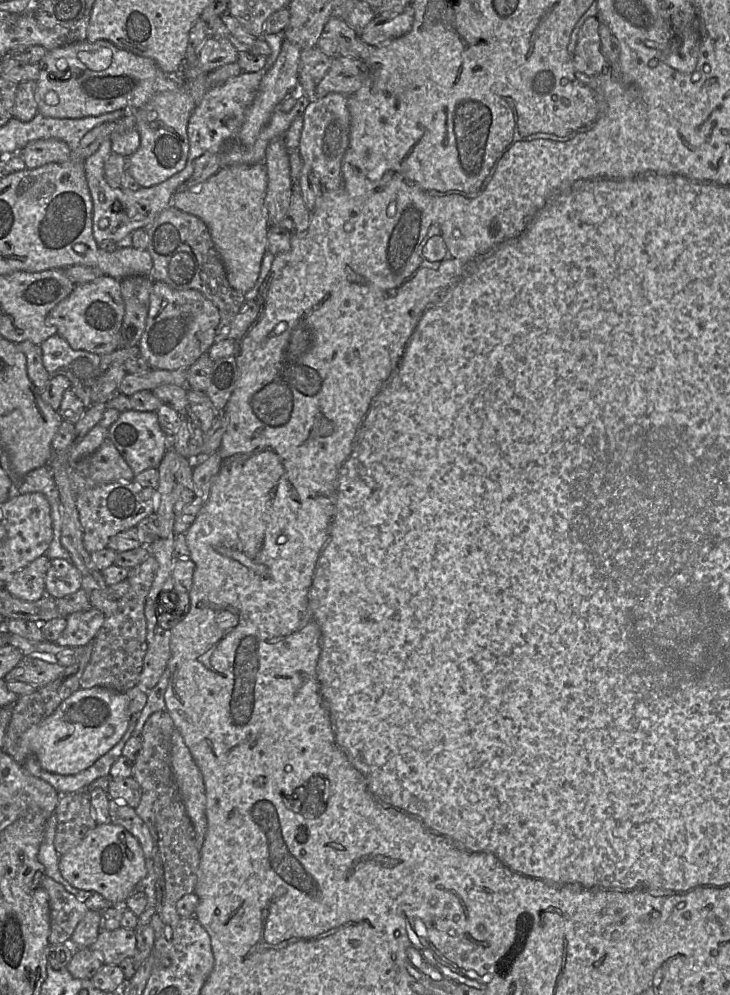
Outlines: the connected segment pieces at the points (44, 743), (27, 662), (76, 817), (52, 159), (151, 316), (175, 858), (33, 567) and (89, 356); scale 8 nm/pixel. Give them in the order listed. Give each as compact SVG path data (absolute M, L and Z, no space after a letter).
M101 687L78 689L61 702L49 716L44 716L21 736L21 747L26 755L34 755L40 766L51 773L74 775L89 768L97 759L112 749L126 732L131 719L124 693Z
M23 656L20 662L4 677L6 682L25 682L39 689L54 681L65 667L41 659Z
M88 791L61 795L55 813L57 825L54 846L62 856L96 826Z
M57 139L36 140L20 151L27 169L39 168L49 163L63 163L70 159L69 146Z
M154 281L139 354L151 369L188 369L217 341L219 322L217 307L199 291L175 290L163 282Z
M158 711L151 714L144 723L141 734L141 749L133 761L132 775L141 789L141 798L134 809L136 814L146 824L153 840L153 869L155 872L155 911L151 916L150 926L154 933L154 943L152 948L153 962L163 967L170 965L170 960L166 954L165 945L171 940L173 930L179 922L180 916L176 912L176 903L184 895L194 892L196 884L196 874L200 862L200 849L195 841L193 825L187 816L185 807L180 798L171 769L171 735L174 730L173 721L168 712Z
M42 555L15 573L3 585L15 598L34 602L46 595L45 578L50 559Z
M59 335L51 336L40 347L43 365L50 378L64 376L72 387L94 386L100 373L102 356L84 350L73 350Z

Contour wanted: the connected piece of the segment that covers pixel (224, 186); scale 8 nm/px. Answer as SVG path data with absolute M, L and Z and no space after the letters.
M263 163L232 164L221 167L195 190L177 191L171 205L199 217L208 227L214 246L226 269L229 284L245 294L259 277L267 251L268 226L264 199L267 173Z

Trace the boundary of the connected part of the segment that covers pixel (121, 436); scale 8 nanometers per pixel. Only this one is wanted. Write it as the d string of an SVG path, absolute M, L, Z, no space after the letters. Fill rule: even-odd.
M129 410L122 412L108 429L108 439L119 451L135 475L150 468L157 468L166 451L171 447L170 439L162 431L156 412Z

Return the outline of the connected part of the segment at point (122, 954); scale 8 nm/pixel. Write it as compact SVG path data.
M119 927L112 931L100 930L88 948L99 956L103 964L118 966L124 959L133 957L135 946L134 930Z

